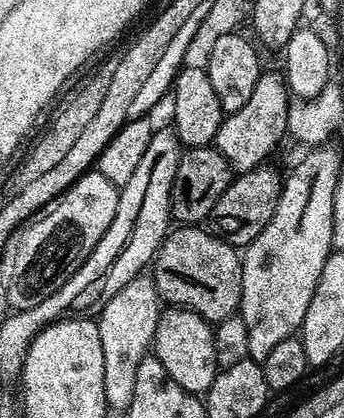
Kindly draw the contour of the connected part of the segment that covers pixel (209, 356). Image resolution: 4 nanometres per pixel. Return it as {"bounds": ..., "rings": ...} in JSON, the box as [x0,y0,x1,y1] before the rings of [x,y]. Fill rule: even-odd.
{"bounds":[152,308,220,395],"rings":[[[166,308],[161,311],[154,333],[152,354],[160,360],[160,364],[164,364],[168,376],[176,380],[176,384],[180,384],[180,388],[184,388],[188,394],[205,395],[220,369],[211,323],[185,308]]]}

